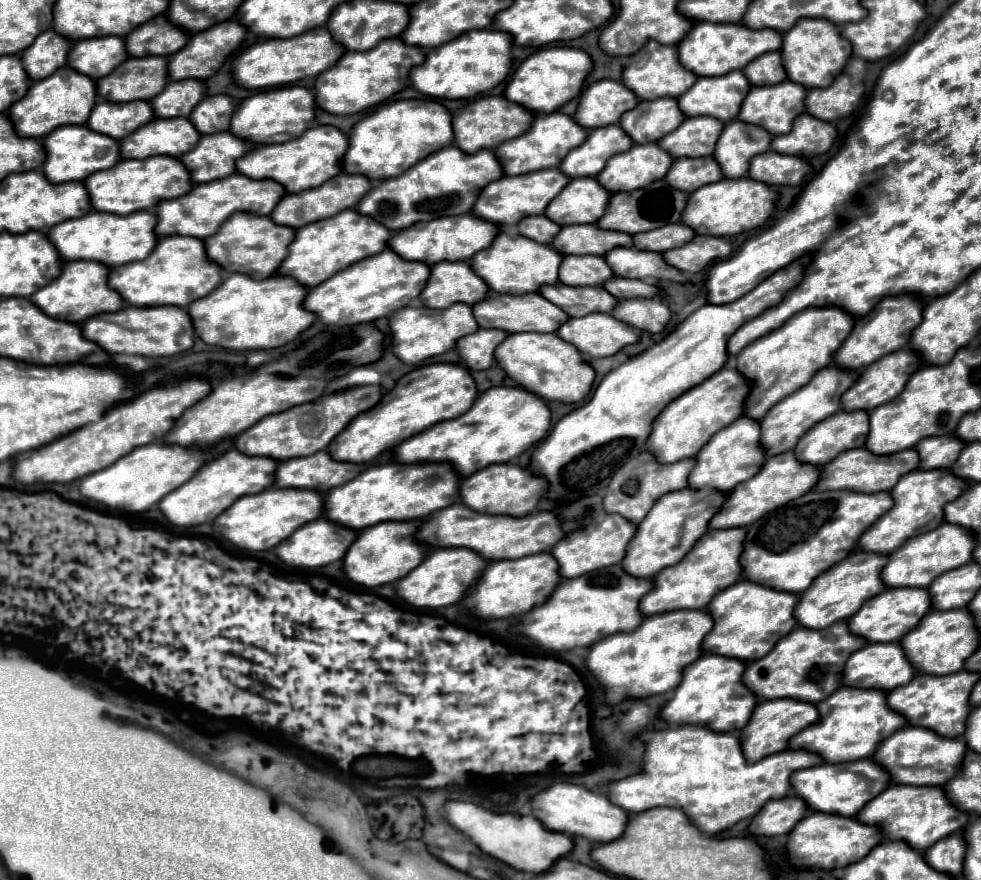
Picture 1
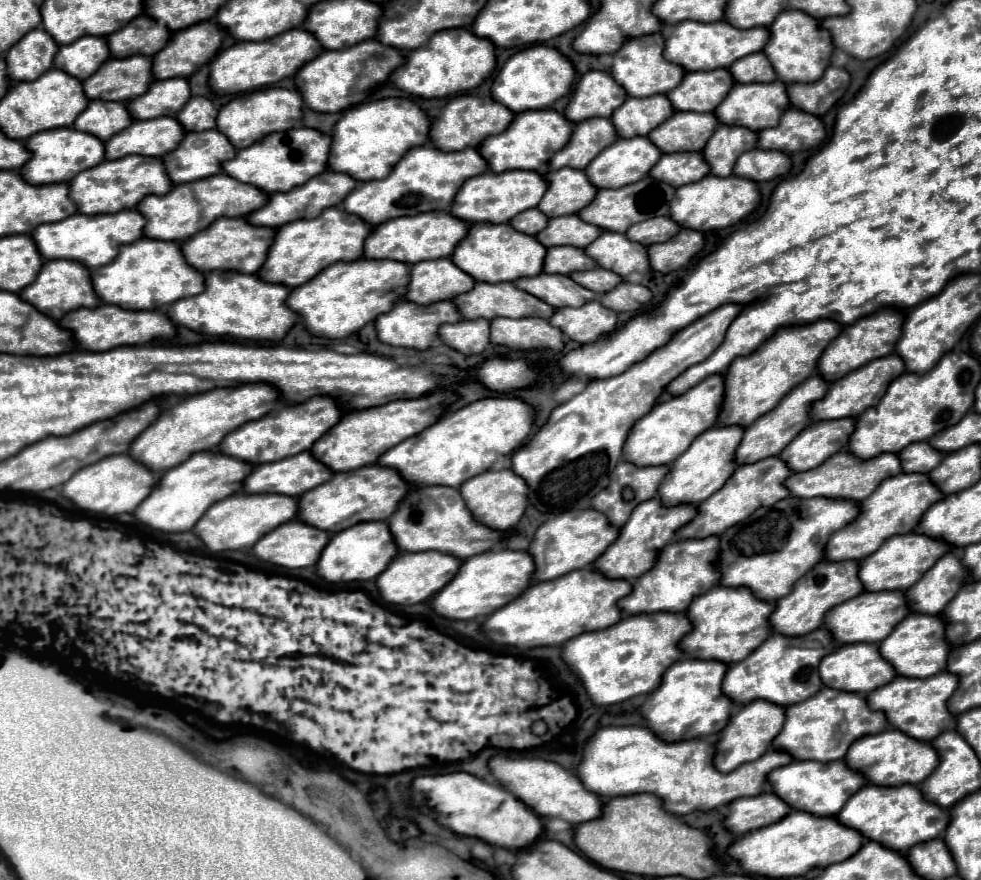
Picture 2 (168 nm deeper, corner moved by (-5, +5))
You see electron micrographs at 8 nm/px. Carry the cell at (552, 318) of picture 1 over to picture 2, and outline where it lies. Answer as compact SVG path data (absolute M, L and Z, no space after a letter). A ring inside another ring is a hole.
M475 283L473 291L467 291L465 295L457 295L453 299L457 303L463 319L497 319L497 317L509 317L509 319L519 319L519 317L541 317L541 319L551 319L551 315L557 311L549 303L541 301L539 297L515 287L513 283Z

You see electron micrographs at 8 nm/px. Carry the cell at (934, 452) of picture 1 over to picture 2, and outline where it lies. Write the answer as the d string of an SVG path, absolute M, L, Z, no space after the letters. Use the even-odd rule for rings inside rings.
M927 441L913 443L913 447L905 447L905 451L901 451L899 455L901 455L903 471L921 471L921 473L933 471L945 457L945 453L931 447Z

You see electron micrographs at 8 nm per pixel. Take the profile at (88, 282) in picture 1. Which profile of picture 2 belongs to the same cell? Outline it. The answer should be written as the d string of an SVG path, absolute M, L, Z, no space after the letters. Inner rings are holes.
M67 259L45 261L45 267L41 269L39 277L29 287L25 287L25 291L21 291L21 297L27 303L33 303L33 307L37 307L43 315L49 315L55 321L59 321L69 311L75 311L79 307L93 309L93 307L101 305L101 299L97 297L97 293L93 289L89 269L83 263L73 263Z

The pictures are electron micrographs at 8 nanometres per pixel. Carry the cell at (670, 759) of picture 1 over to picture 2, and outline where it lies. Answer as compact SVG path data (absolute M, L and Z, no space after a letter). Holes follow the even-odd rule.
M601 727L585 745L583 761L579 765L579 779L585 783L585 787L589 787L589 791L601 795L603 799L653 793L663 799L669 813L689 815L695 811L725 807L741 797L761 795L769 771L793 761L789 753L771 749L753 763L743 763L731 773L721 773L713 767L715 751L717 745L709 739L669 743L649 727Z

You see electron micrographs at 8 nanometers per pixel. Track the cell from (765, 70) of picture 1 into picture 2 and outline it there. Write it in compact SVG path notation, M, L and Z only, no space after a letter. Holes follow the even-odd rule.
M763 51L751 53L745 59L739 59L729 67L737 83L773 83L777 73L773 71L767 55Z

